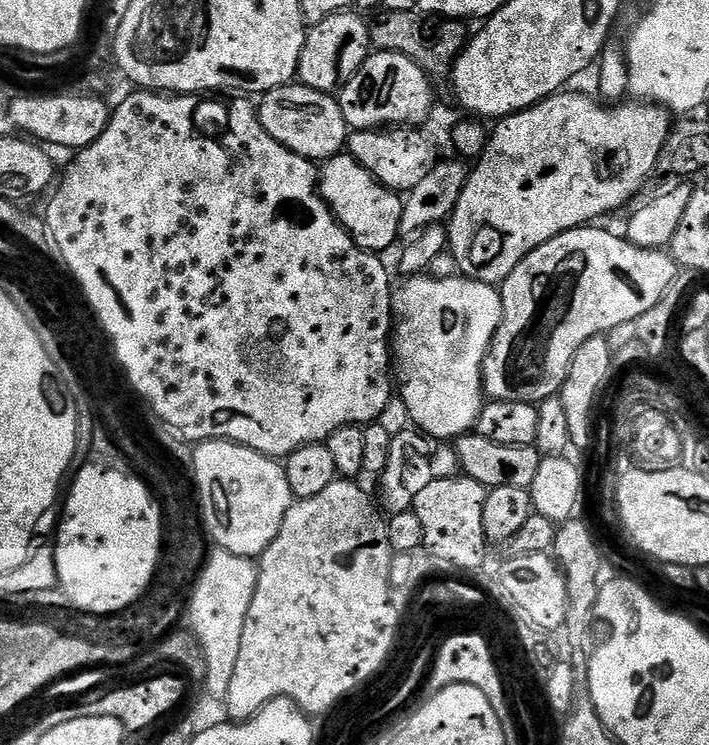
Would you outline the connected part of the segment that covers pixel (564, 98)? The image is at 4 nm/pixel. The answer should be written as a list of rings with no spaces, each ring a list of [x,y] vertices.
[[[561,90],[555,96],[547,96],[542,102],[538,102],[533,108],[527,108],[521,112],[516,112],[513,116],[503,117],[500,124],[495,129],[491,129],[488,137],[488,145],[479,160],[475,161],[474,167],[469,171],[468,181],[464,183],[462,194],[456,203],[450,219],[447,221],[448,244],[447,247],[454,254],[456,267],[467,279],[477,280],[483,284],[499,286],[504,283],[504,279],[538,246],[550,242],[558,234],[569,232],[575,228],[582,228],[591,225],[599,216],[608,216],[611,212],[616,212],[644,183],[648,180],[648,175],[656,172],[656,163],[662,154],[664,144],[668,141],[668,134],[674,127],[673,117],[667,108],[662,108],[658,104],[651,102],[616,102],[609,106],[601,102],[595,95],[583,96],[580,92],[573,90]]]

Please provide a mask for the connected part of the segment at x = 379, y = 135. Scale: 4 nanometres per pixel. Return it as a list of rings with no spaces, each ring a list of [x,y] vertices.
[[[416,126],[356,130],[349,135],[346,152],[379,184],[385,184],[397,194],[407,194],[414,186],[418,186],[418,182],[422,182],[422,178],[426,178],[434,163],[432,144],[420,131]]]

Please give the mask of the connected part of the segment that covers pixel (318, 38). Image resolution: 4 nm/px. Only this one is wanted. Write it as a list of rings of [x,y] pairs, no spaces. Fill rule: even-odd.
[[[356,10],[330,14],[326,22],[318,22],[307,29],[304,49],[296,67],[299,83],[305,84],[310,90],[336,94],[346,82],[350,82],[350,78],[354,78],[354,74],[373,51],[368,20],[359,15],[363,16]]]

